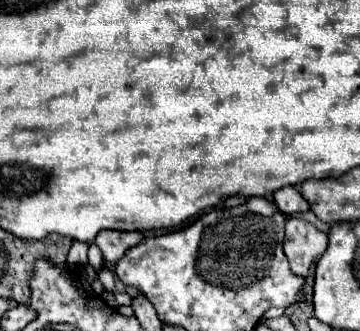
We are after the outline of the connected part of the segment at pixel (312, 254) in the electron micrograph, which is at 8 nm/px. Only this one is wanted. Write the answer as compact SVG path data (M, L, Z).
M292 217L286 221L284 253L288 257L292 273L298 277L308 277L310 265L316 263L328 247L328 235L318 231L312 223Z

